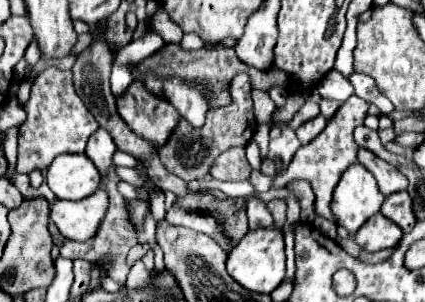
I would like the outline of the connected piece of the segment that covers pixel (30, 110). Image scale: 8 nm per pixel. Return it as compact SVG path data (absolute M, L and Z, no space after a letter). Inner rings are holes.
M55 67L39 73L25 111L27 119L19 127L17 173L31 173L35 169L43 171L61 153L83 153L89 137L99 129L99 123L87 107L83 107L83 101L73 89L71 71L61 71Z

